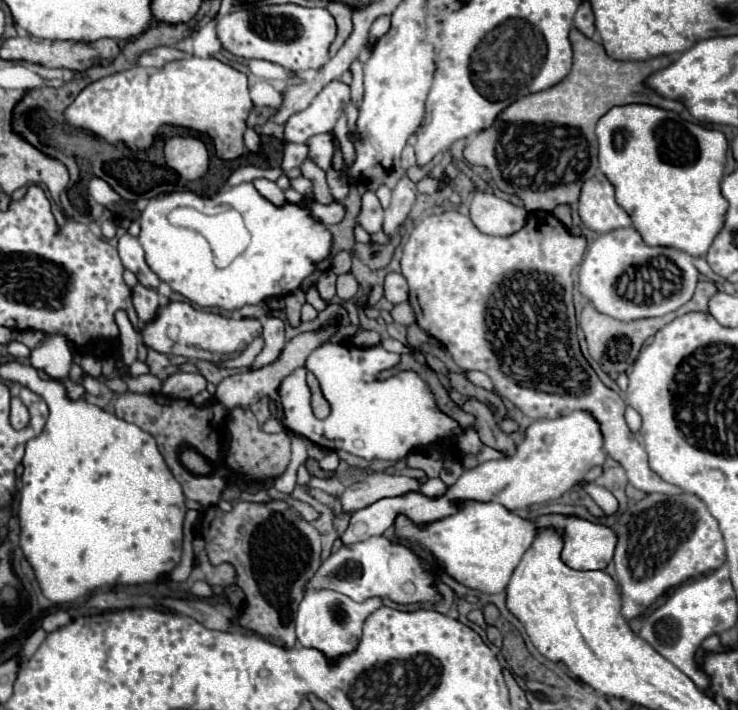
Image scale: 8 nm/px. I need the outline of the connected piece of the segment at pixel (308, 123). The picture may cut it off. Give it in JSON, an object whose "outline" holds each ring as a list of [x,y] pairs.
{"outline":[[[327,83],[307,109],[289,117],[283,131],[283,143],[305,143],[313,135],[331,133],[349,101],[351,91],[345,83]]]}

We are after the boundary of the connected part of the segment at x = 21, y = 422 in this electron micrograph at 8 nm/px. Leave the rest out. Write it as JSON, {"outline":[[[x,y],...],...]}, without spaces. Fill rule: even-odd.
{"outline":[[[11,397],[11,425],[15,429],[23,429],[29,423],[29,411],[21,403],[19,397]]]}

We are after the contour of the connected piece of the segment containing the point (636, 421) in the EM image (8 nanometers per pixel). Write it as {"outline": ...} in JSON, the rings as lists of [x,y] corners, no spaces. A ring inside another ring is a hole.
{"outline":[[[633,407],[625,409],[625,421],[627,421],[629,429],[633,429],[633,433],[637,433],[641,429],[641,415]]]}

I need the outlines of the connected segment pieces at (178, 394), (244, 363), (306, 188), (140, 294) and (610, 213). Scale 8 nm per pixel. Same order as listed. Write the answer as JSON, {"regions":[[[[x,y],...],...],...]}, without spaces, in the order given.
{"regions":[[[[175,373],[163,381],[161,393],[175,399],[191,399],[205,389],[207,381],[199,373]]],[[[257,337],[239,357],[227,359],[227,361],[219,361],[217,367],[229,367],[229,369],[231,369],[231,367],[249,367],[261,349],[263,349],[263,339]]],[[[300,176],[298,178],[289,179],[291,187],[302,195],[311,195],[313,193],[313,185],[307,178]]],[[[137,283],[131,291],[133,291],[133,305],[135,305],[135,311],[137,311],[139,319],[143,323],[151,321],[157,315],[157,309],[161,307],[159,293],[151,287],[143,287],[141,283]]],[[[597,173],[581,187],[579,217],[583,225],[595,233],[609,233],[619,227],[631,227],[631,219],[615,203],[613,185],[605,175]]]]}

